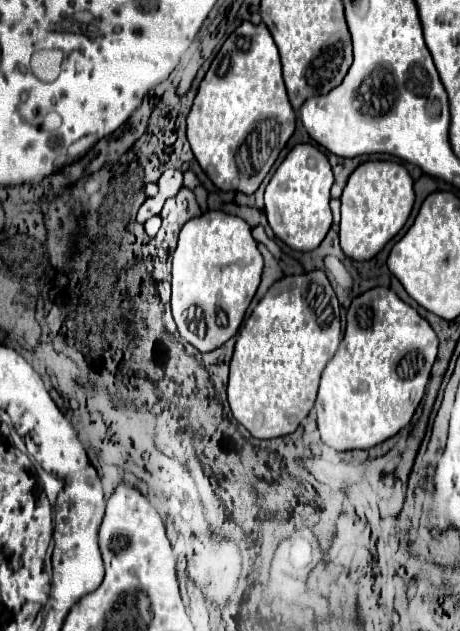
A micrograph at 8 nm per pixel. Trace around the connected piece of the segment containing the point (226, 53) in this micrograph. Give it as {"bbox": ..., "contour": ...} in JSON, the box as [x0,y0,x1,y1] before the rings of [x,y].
{"bbox":[187,22,295,194],"contour":[[[243,22],[233,34],[229,34],[215,56],[187,116],[187,140],[191,150],[217,188],[253,194],[263,182],[265,174],[239,178],[235,160],[239,146],[261,120],[275,120],[279,124],[281,132],[273,140],[289,140],[295,130],[295,112],[285,92],[280,55],[271,32],[263,22]]]}

